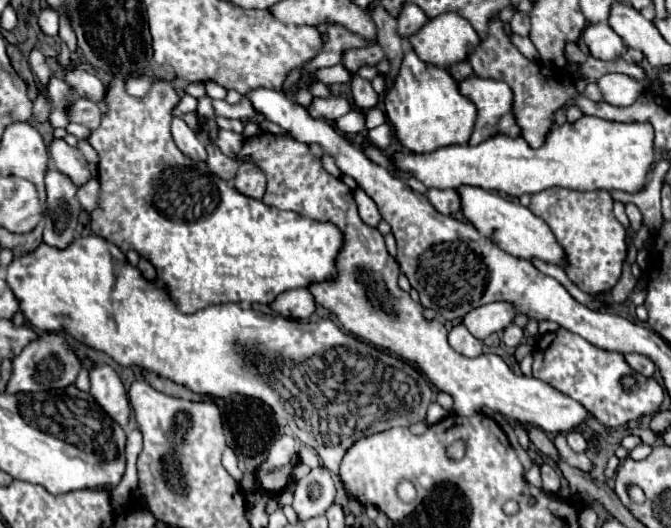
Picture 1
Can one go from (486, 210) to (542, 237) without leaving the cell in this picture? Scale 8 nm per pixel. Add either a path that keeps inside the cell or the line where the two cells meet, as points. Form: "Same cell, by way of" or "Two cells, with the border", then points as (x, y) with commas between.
Same cell, by way of (491, 204), (532, 223)

